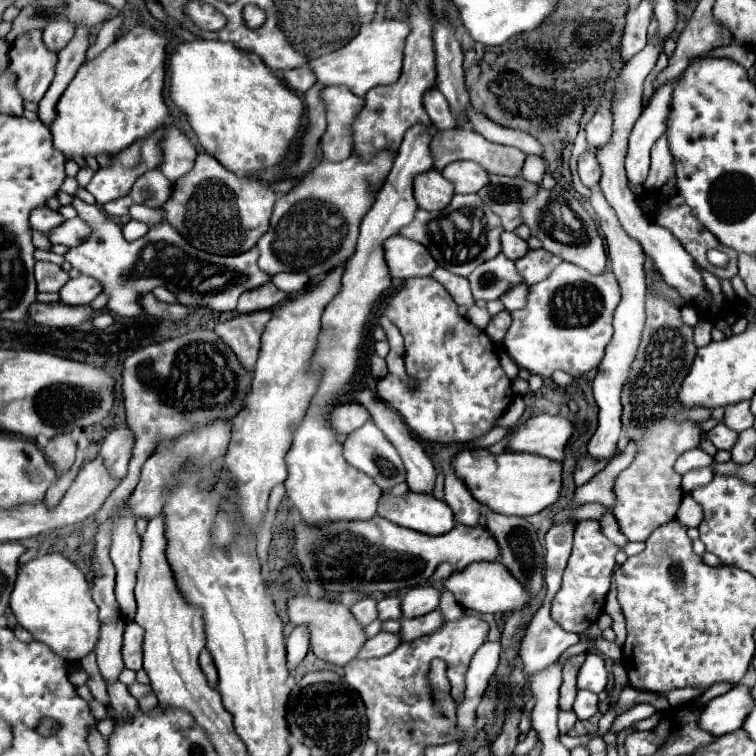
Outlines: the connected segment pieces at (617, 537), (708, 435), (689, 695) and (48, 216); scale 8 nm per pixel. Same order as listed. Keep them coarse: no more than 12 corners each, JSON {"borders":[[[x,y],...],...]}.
{"borders":[[[612,512],[604,514],[600,522],[606,534],[618,548],[628,540],[622,536]],[[724,422],[702,434],[718,450],[730,450],[738,432]],[[699,689],[671,690],[666,697],[671,707],[678,707],[699,697]],[[48,206],[30,214],[30,226],[48,234],[64,222],[62,214]]]}

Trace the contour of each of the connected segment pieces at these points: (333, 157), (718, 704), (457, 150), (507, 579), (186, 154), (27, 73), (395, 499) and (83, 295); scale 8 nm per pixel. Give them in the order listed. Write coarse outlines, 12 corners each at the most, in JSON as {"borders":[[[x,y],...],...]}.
{"borders":[[[344,86],[324,88],[328,128],[320,140],[324,160],[352,154],[350,124],[364,98]],[[738,684],[712,698],[700,728],[714,738],[736,732],[752,710]],[[472,128],[432,138],[436,170],[456,160],[518,176],[518,148],[484,140]],[[498,562],[454,572],[444,588],[470,610],[504,614],[530,592]],[[176,126],[160,140],[158,170],[172,184],[192,170],[198,152]],[[42,32],[20,36],[10,72],[24,100],[40,102],[54,80],[58,56]],[[382,494],[378,514],[432,536],[456,524],[448,504]],[[90,276],[70,278],[60,290],[68,306],[90,304],[102,292]]]}

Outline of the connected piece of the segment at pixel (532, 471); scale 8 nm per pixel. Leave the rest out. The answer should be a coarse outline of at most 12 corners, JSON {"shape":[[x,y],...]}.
{"shape":[[466,450],[454,458],[472,496],[508,516],[554,504],[562,462]]}

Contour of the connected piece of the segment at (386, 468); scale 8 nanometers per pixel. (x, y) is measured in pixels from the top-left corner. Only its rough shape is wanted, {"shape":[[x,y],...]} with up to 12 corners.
{"shape":[[374,422],[344,442],[344,458],[382,490],[404,482],[402,460]]}

